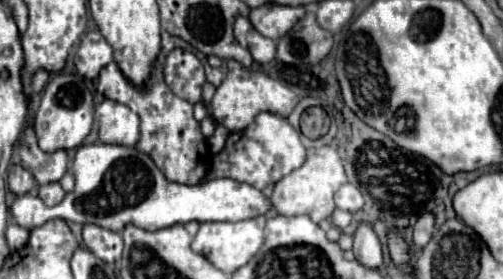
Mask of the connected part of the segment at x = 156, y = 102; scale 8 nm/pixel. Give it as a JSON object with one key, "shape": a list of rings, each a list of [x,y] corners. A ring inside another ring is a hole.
{"shape":[[[163,31],[163,41],[161,41],[161,53],[153,65],[153,75],[149,79],[149,83],[139,89],[133,87],[121,73],[121,69],[117,67],[115,61],[111,61],[109,65],[105,65],[105,69],[101,69],[99,73],[99,85],[97,89],[113,101],[121,101],[123,105],[127,105],[131,111],[135,111],[141,119],[141,139],[137,141],[135,149],[141,153],[147,153],[155,165],[165,173],[165,177],[169,181],[181,181],[187,185],[195,185],[199,183],[209,169],[209,161],[207,161],[207,145],[203,141],[203,135],[199,131],[199,123],[193,117],[193,105],[177,99],[167,85],[163,83],[163,61],[167,57],[167,53],[171,49],[177,47],[177,39],[171,37],[169,33]]]}

